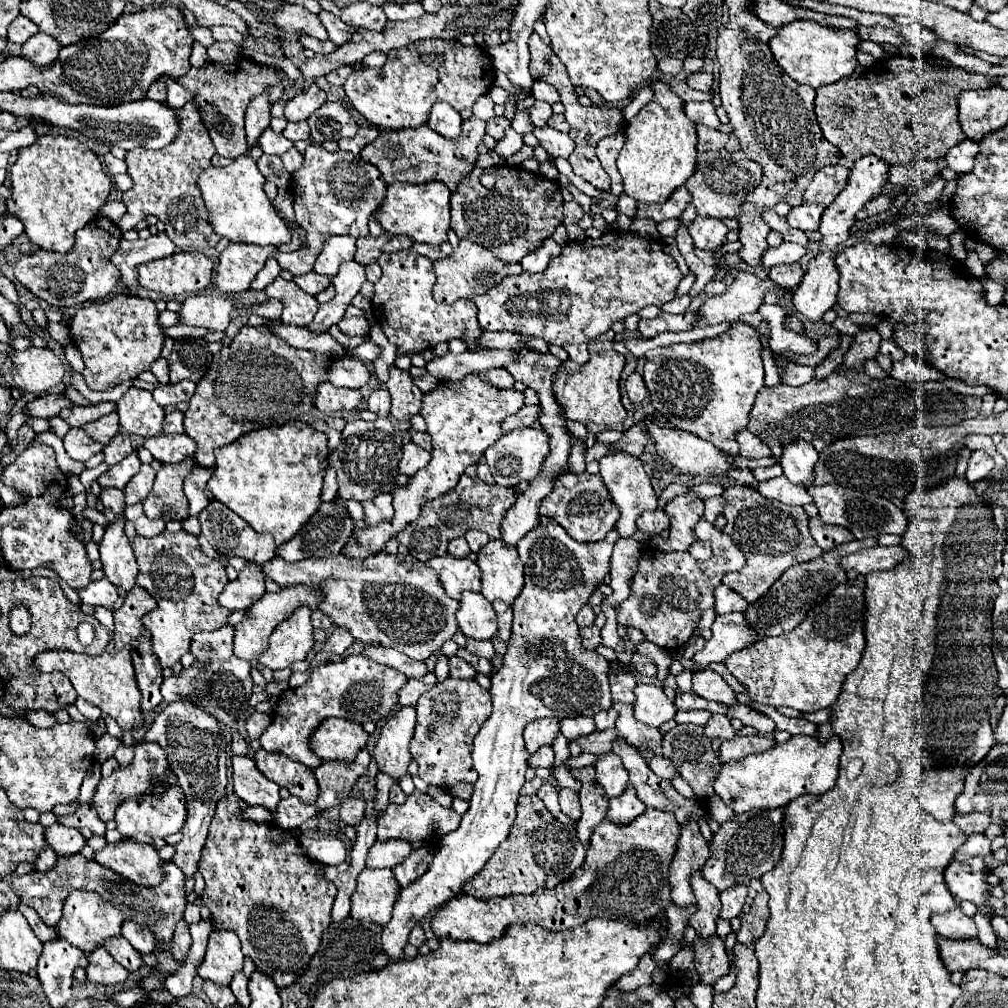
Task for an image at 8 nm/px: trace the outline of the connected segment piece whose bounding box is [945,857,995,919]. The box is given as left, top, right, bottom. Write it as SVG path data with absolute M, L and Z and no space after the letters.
M973 857L971 861L963 863L951 861L951 865L945 869L945 881L957 899L975 903L977 909L991 919L995 911L987 903L991 897L991 885L987 883L985 869L987 865L981 857Z

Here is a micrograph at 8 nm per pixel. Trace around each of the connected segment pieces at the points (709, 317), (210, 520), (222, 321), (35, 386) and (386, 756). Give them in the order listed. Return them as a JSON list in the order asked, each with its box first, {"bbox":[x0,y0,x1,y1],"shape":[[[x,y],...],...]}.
[{"bbox":[699,273,785,327],"shape":[[[737,273],[735,281],[729,285],[729,289],[723,295],[707,299],[699,307],[699,313],[703,313],[703,321],[699,321],[699,327],[723,321],[729,323],[739,321],[741,315],[755,313],[767,293],[783,297],[785,289],[771,283],[769,279],[759,279],[751,273]]]},{"bbox":[197,501,275,565],"shape":[[[213,501],[207,509],[203,509],[203,513],[197,517],[199,523],[201,523],[201,529],[203,529],[203,535],[207,537],[207,541],[211,543],[211,547],[225,555],[225,557],[243,557],[251,563],[257,563],[257,565],[263,565],[267,563],[269,559],[275,557],[275,541],[269,533],[257,533],[249,527],[247,521],[239,519],[231,509],[227,509],[223,503],[219,501]]]},{"bbox":[177,293,235,333],"shape":[[[199,293],[199,295],[187,297],[181,303],[181,309],[177,311],[177,315],[179,315],[179,321],[185,325],[209,327],[213,333],[223,333],[229,325],[231,309],[235,309],[233,301],[225,299],[223,295]]]},{"bbox":[11,347,65,393],"shape":[[[29,347],[25,351],[13,351],[11,375],[15,387],[27,393],[45,393],[47,389],[61,383],[65,369],[61,359],[51,349]]]},{"bbox":[375,707,415,783],"shape":[[[401,707],[381,729],[375,745],[375,761],[379,771],[387,773],[395,783],[407,775],[411,763],[409,743],[415,729],[415,707]]]}]

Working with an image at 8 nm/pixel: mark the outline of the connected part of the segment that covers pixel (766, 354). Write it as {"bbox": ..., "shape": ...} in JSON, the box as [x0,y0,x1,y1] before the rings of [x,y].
{"bbox":[762,345,780,387],"shape":[[[763,345],[762,348],[762,359],[765,371],[765,386],[772,387],[780,383],[780,376],[777,367],[775,366],[775,361],[773,358],[773,353],[767,345]]]}

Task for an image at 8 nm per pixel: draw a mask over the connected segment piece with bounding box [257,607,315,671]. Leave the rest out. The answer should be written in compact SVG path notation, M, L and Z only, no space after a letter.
M299 607L287 621L273 629L269 647L263 651L263 655L259 655L257 661L271 671L285 669L295 661L303 661L313 645L311 611L307 607Z

